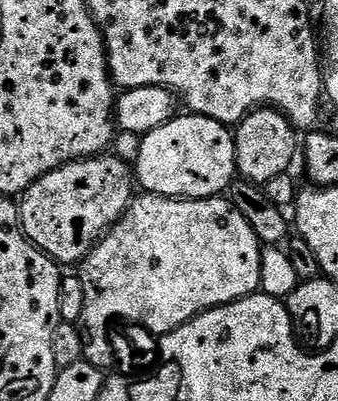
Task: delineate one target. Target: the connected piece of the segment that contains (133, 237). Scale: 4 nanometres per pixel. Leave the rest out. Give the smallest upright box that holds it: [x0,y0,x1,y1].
[81,192,261,371]

